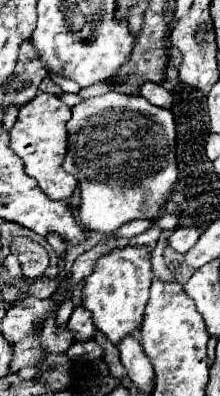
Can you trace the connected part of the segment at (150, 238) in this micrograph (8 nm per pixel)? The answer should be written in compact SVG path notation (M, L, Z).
M154 225L142 234L130 239L129 244L132 246L149 246L151 252L154 250L162 230L158 225Z

